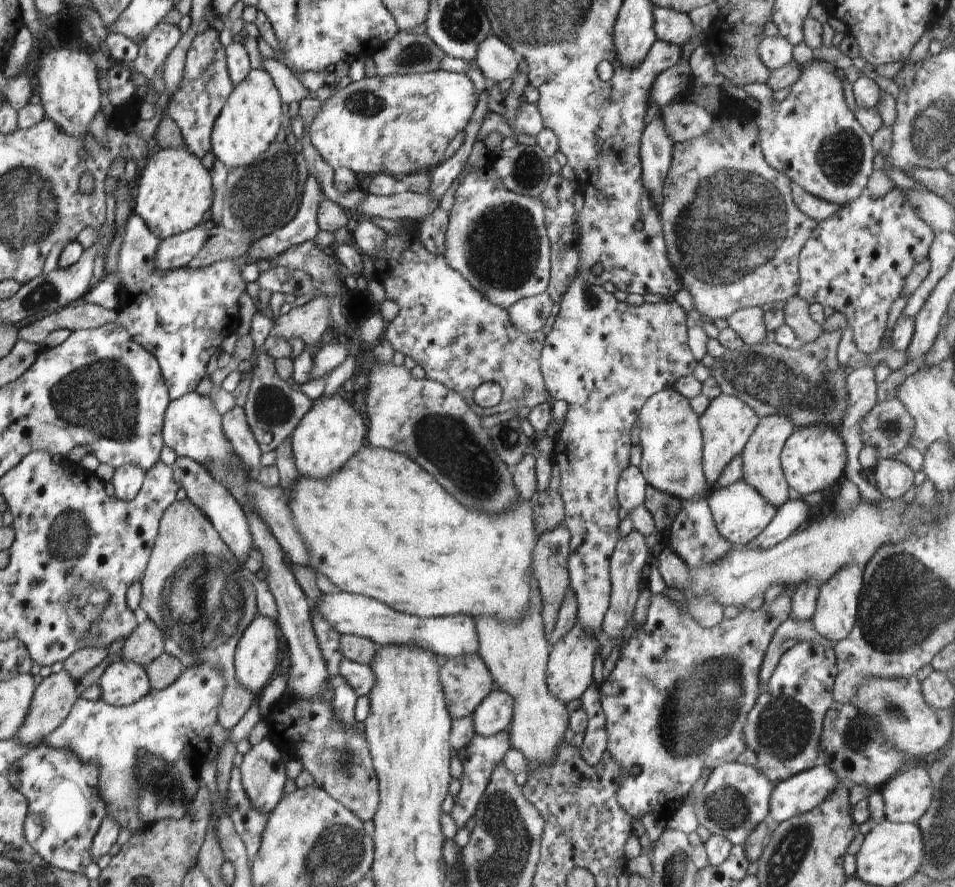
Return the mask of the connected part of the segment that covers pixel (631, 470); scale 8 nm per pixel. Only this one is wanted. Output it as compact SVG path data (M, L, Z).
M628 465L618 477L616 494L619 506L629 513L642 505L648 485L639 467Z

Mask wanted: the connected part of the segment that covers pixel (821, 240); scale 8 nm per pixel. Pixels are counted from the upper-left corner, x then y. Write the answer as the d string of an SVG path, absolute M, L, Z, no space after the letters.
M894 187L888 194L874 198L866 190L848 205L842 206L830 218L819 222L804 243L799 254L799 289L797 295L803 300L830 306L847 318L852 326L853 341L864 354L876 352L887 332L887 318L892 303L901 296L904 279L917 262L929 255L929 248L936 236L931 226L922 220L905 199L904 190Z

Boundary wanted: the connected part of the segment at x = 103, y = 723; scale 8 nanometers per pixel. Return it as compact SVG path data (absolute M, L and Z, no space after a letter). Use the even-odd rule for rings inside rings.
M194 665L184 667L176 682L167 686L164 690L152 689L152 692L142 697L140 701L132 705L114 706L104 702L101 698L90 701L78 697L72 712L66 720L48 737L44 743L57 749L72 749L75 755L85 763L94 763L99 768L99 793L107 804L108 812L122 828L130 829L132 834L139 833L147 828L148 824L141 821L138 814L136 790L136 776L140 770L141 758L146 753L156 757L162 757L164 762L172 765L174 761L191 761L192 751L206 753L210 750L211 730L217 722L217 708L221 704L221 698L225 689L225 678L219 669L210 665Z

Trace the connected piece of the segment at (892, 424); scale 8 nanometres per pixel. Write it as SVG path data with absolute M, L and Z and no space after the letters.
M897 398L877 402L859 423L861 434L868 438L864 445L873 446L882 459L904 450L914 428L914 419Z

